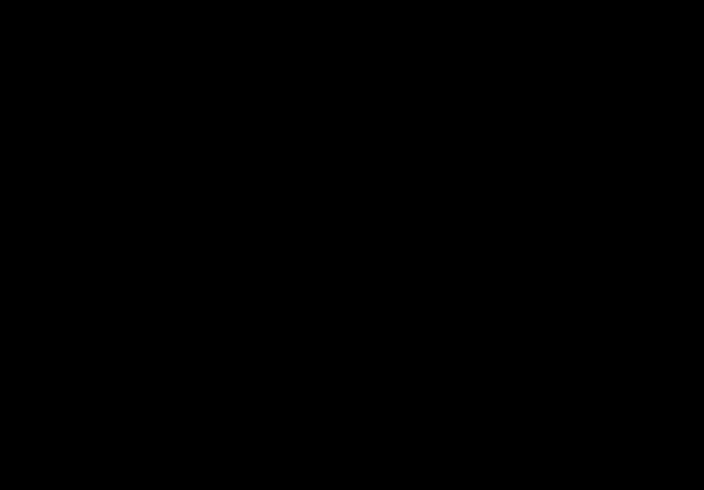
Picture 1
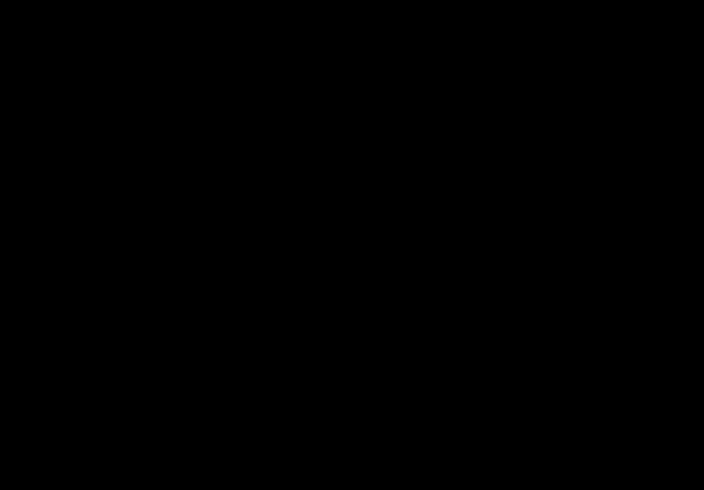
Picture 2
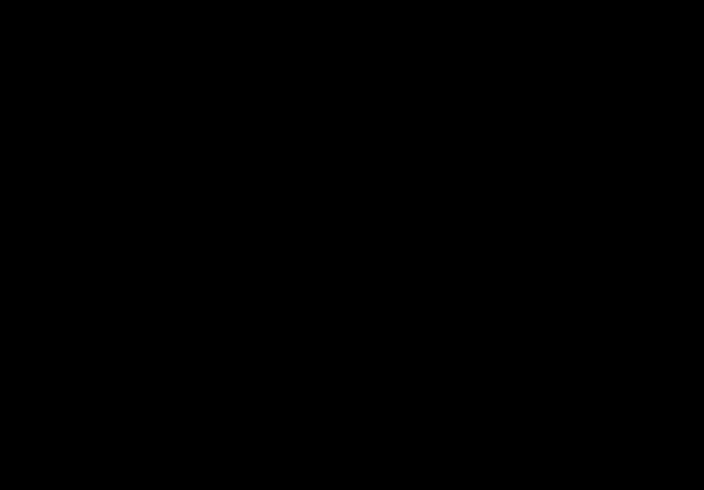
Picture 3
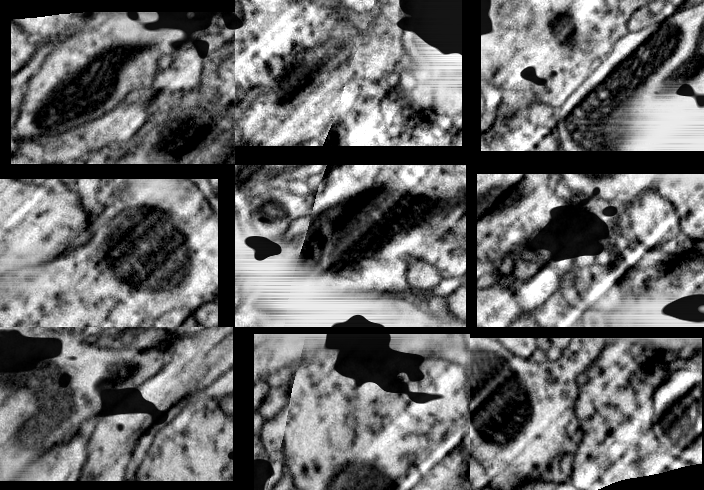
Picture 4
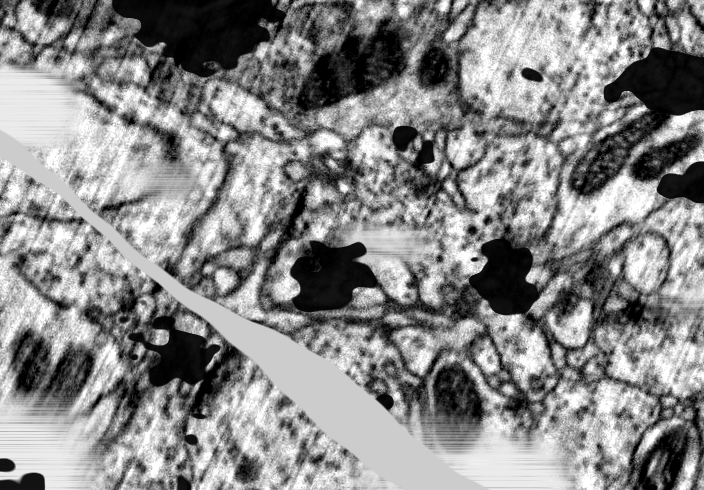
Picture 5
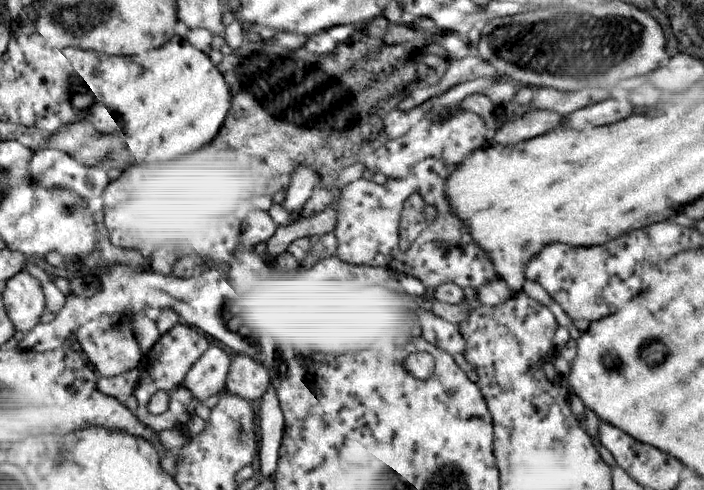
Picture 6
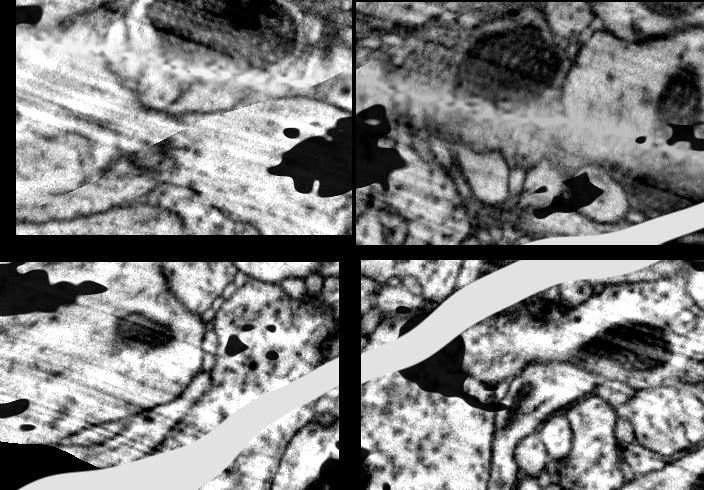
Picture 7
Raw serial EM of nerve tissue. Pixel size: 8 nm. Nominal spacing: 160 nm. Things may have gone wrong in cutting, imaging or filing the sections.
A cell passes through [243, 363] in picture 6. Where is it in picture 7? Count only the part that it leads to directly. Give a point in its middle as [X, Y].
[530, 455]

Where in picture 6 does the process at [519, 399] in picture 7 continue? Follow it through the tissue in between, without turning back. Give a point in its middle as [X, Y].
[226, 302]

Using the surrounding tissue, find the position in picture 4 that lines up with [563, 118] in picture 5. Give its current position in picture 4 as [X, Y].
[558, 60]

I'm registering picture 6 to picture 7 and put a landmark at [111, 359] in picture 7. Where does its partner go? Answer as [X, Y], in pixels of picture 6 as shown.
[658, 384]

